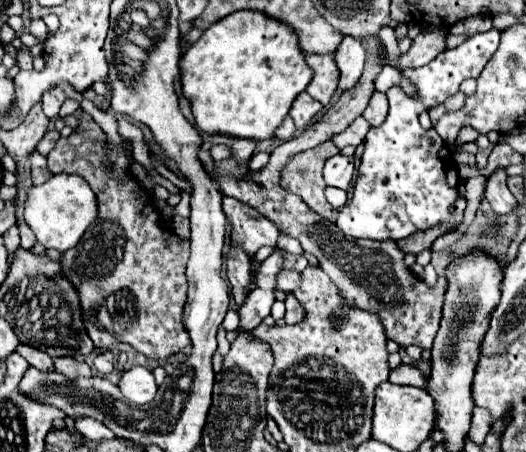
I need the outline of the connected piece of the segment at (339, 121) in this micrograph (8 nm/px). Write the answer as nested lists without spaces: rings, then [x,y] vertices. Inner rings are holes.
[[[371,36],[371,40],[365,40],[365,50],[367,50],[367,60],[365,60],[365,70],[363,70],[363,76],[359,78],[359,84],[355,84],[355,88],[351,88],[351,92],[343,92],[339,102],[335,106],[331,106],[317,124],[309,126],[305,132],[301,132],[301,136],[291,138],[291,140],[283,142],[281,146],[277,146],[271,152],[271,160],[269,160],[267,168],[263,168],[261,172],[251,172],[249,180],[241,180],[241,178],[235,180],[229,176],[221,176],[219,184],[221,184],[221,190],[225,192],[225,196],[237,198],[237,200],[245,202],[247,206],[255,208],[259,214],[267,216],[279,228],[281,234],[297,238],[305,252],[317,256],[321,270],[335,282],[335,286],[339,288],[339,294],[345,298],[345,302],[353,308],[375,312],[379,316],[389,340],[395,340],[403,348],[415,344],[423,350],[429,350],[433,344],[435,332],[439,328],[447,280],[445,278],[437,280],[437,284],[433,288],[427,286],[421,278],[417,282],[417,276],[409,268],[405,268],[405,262],[403,262],[405,254],[401,252],[397,242],[393,242],[393,240],[383,240],[383,242],[379,242],[379,240],[353,240],[353,238],[345,236],[343,232],[339,232],[339,228],[333,222],[329,222],[323,216],[319,216],[317,212],[313,212],[299,196],[289,194],[279,184],[281,170],[291,160],[293,154],[315,148],[317,144],[329,140],[335,132],[343,132],[367,108],[369,98],[375,92],[373,82],[385,66],[385,46],[379,40],[379,36]]]

